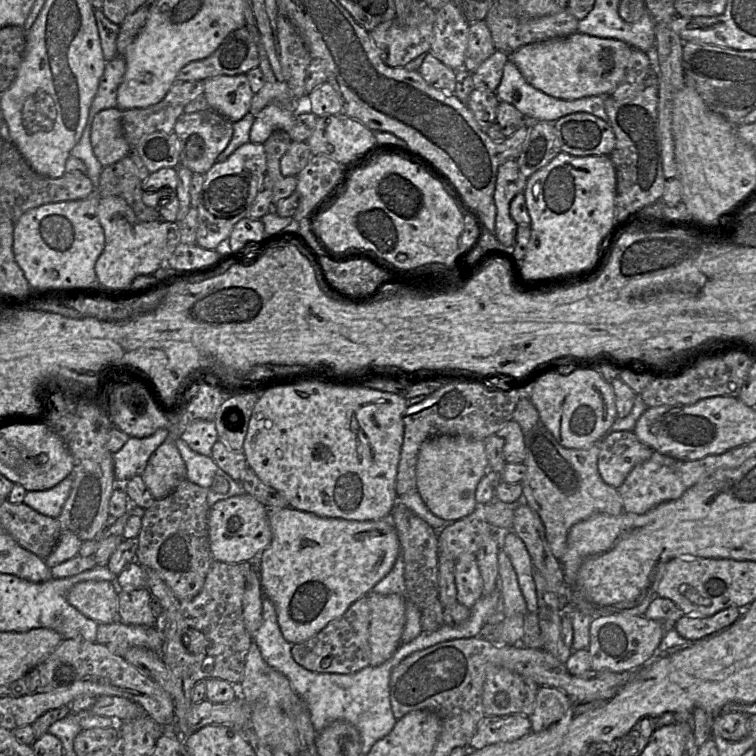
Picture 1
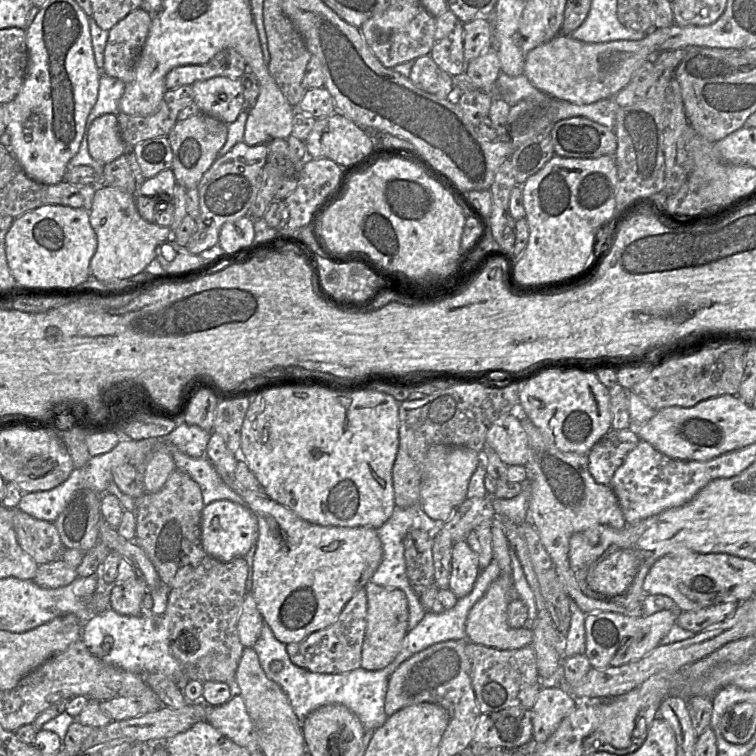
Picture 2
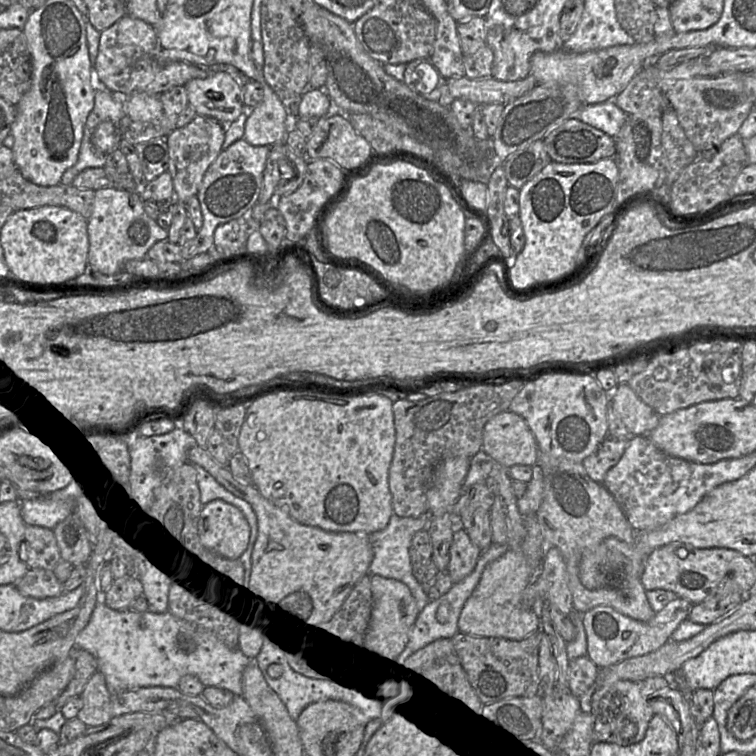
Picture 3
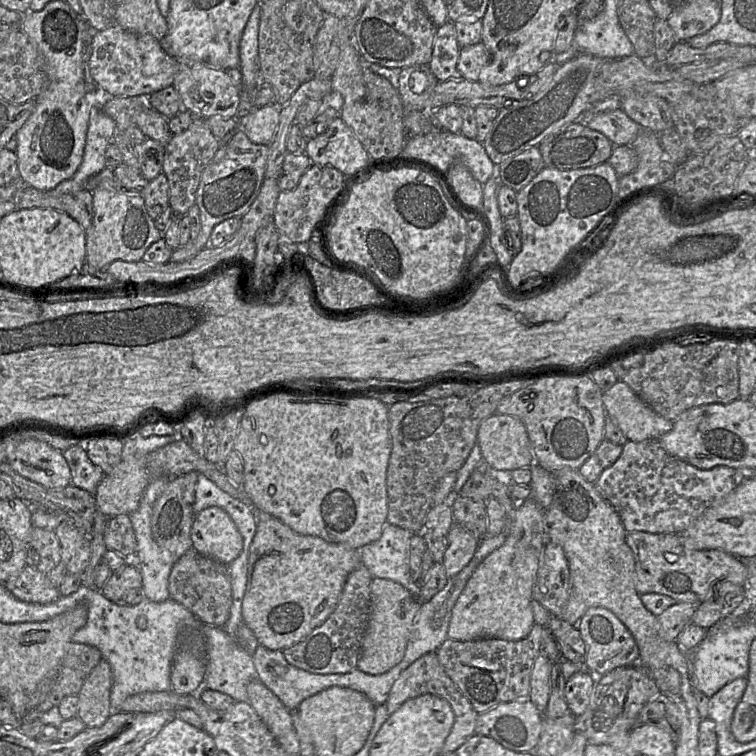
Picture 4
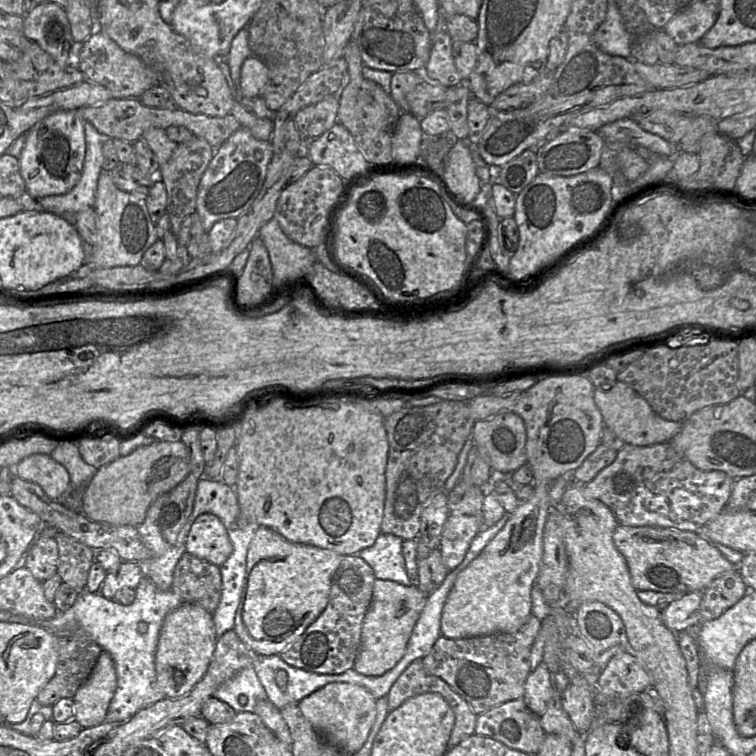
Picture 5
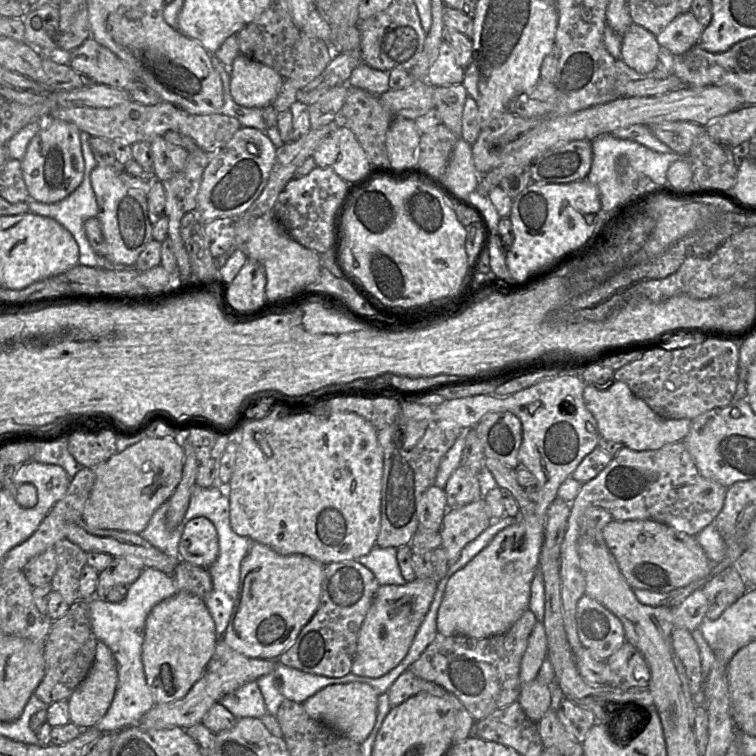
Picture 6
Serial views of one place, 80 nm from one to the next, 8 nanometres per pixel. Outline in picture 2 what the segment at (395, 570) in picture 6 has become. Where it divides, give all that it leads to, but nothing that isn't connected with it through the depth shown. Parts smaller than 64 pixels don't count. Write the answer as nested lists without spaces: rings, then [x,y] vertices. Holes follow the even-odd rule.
[[[421,503],[410,507],[400,508],[395,506],[390,518],[377,529],[377,534],[382,543],[383,555],[378,568],[371,577],[371,581],[384,587],[396,587],[404,591],[408,601],[408,630],[414,628],[424,616],[426,610],[420,602],[419,596],[412,589],[406,573],[406,561],[404,555],[404,537],[412,529],[421,529],[434,532],[440,524],[430,518],[422,508]]]

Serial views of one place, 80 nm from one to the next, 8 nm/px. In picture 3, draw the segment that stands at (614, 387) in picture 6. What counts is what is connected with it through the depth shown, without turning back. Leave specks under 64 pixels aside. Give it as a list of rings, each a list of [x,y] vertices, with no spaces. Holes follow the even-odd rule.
[[[617,384],[610,393],[610,404],[630,436],[647,435],[656,428],[661,418],[635,394],[628,384]]]

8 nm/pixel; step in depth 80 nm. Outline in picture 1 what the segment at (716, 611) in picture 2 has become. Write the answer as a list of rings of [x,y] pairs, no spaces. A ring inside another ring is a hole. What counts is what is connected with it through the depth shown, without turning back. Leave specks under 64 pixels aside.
[[[729,607],[711,616],[678,614],[674,629],[688,641],[695,641],[716,633],[735,622],[744,608]]]

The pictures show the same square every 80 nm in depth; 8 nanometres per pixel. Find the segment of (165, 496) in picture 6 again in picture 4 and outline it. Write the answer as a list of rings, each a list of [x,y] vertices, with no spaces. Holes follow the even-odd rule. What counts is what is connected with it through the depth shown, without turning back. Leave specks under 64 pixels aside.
[[[183,439],[174,441],[157,450],[135,455],[133,458],[122,460],[110,474],[105,474],[94,493],[97,510],[107,517],[119,514],[131,514],[140,503],[143,493],[155,477],[175,477],[191,471],[204,474],[221,490],[244,503],[250,503],[242,485],[233,482],[224,472],[223,467],[209,462],[204,456],[198,455]]]

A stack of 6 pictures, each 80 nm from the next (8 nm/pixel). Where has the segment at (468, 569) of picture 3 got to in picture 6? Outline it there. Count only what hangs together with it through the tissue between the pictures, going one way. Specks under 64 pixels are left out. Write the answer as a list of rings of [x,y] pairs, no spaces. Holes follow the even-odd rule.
[[[484,498],[458,508],[448,508],[442,521],[441,547],[445,550],[448,566],[454,563],[462,549],[491,523]]]

